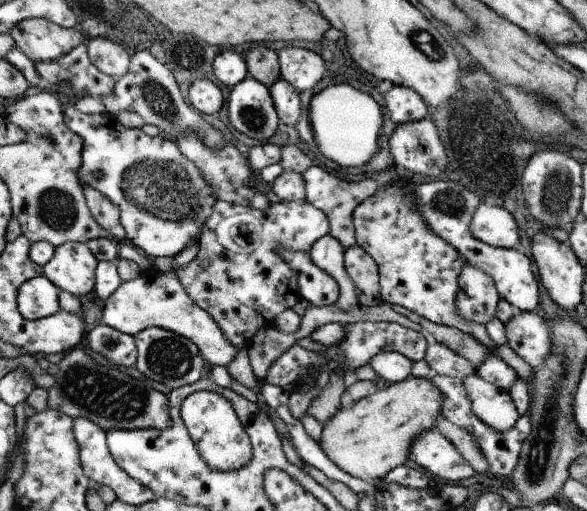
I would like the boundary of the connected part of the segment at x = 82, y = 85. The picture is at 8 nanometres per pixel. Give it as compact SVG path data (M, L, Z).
M81 43L51 62L36 62L35 70L39 78L59 84L66 81L77 96L110 97L113 94L116 80L112 76L101 72L88 56L88 48Z

